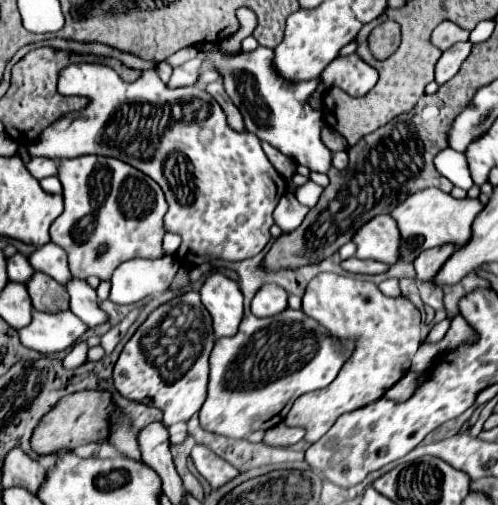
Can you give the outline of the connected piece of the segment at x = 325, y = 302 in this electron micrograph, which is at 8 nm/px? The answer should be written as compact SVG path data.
M333 273L317 275L307 285L303 311L321 323L331 337L341 343L355 343L355 349L343 363L339 375L327 387L297 397L283 421L289 427L303 427L307 431L303 439L315 443L339 415L381 399L385 391L409 371L413 355L421 345L421 311L405 295L387 297L371 281Z

